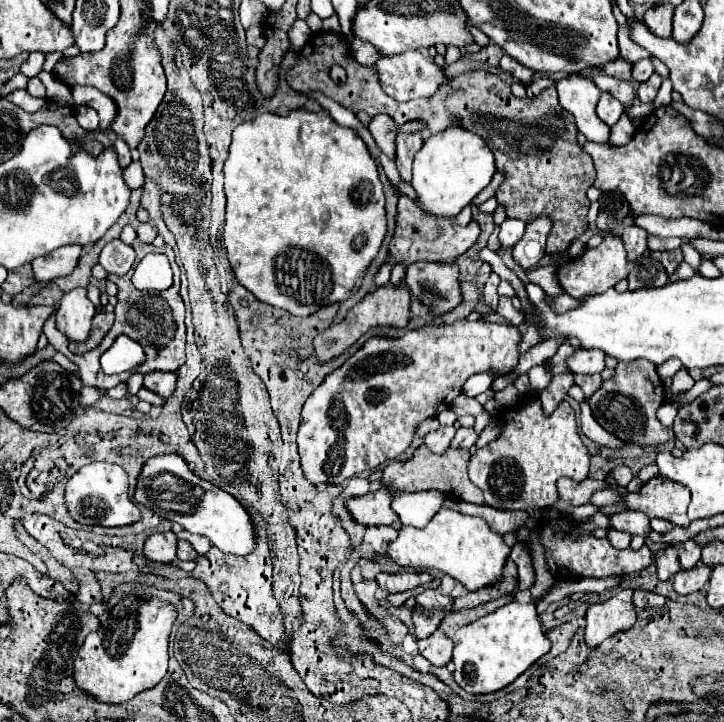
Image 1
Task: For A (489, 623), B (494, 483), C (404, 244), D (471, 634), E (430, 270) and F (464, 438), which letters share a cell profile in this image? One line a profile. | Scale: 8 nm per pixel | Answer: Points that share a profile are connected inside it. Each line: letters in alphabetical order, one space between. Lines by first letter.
A D
B
C
E
F

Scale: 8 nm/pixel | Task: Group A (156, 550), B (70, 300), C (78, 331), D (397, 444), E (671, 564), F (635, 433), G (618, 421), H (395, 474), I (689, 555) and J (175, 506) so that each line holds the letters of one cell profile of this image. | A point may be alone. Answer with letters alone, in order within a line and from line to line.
A
B C
D
E
F G
H
I
J

